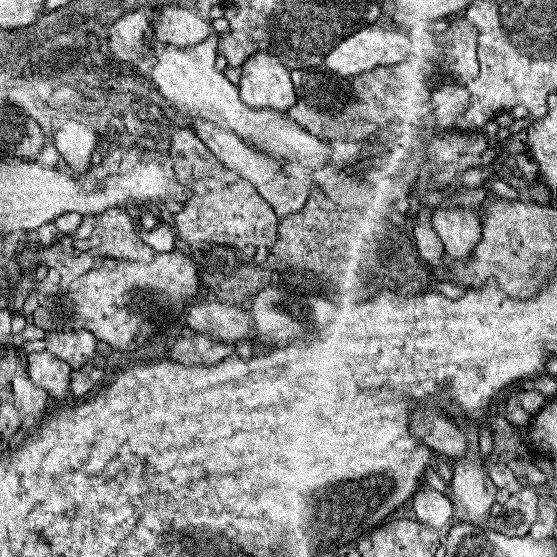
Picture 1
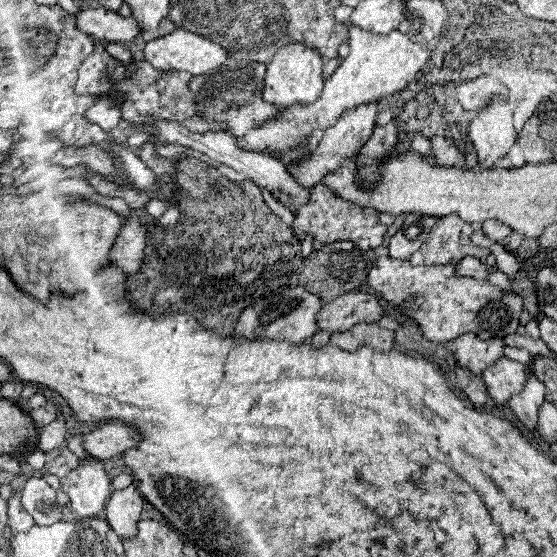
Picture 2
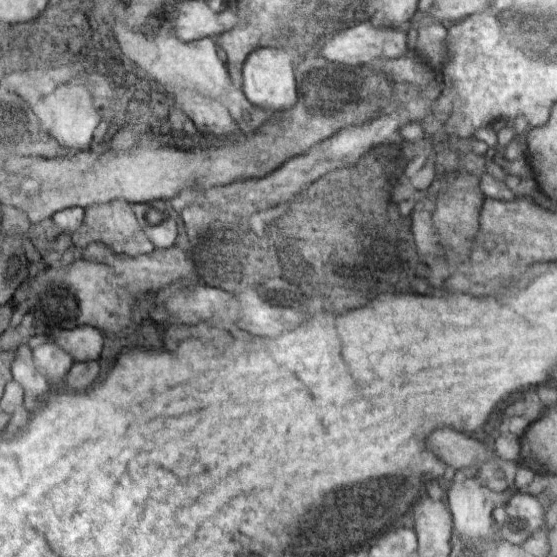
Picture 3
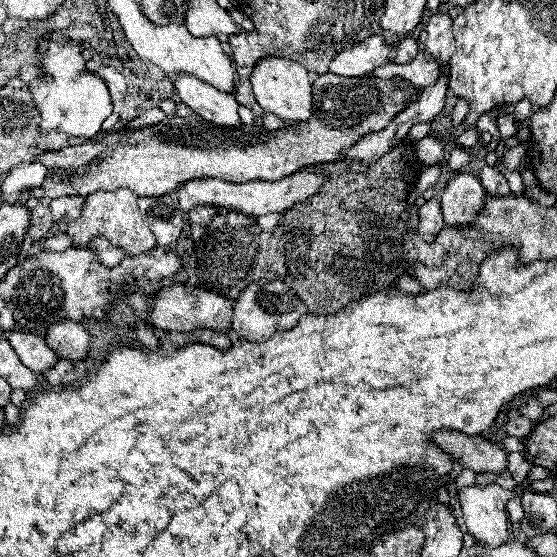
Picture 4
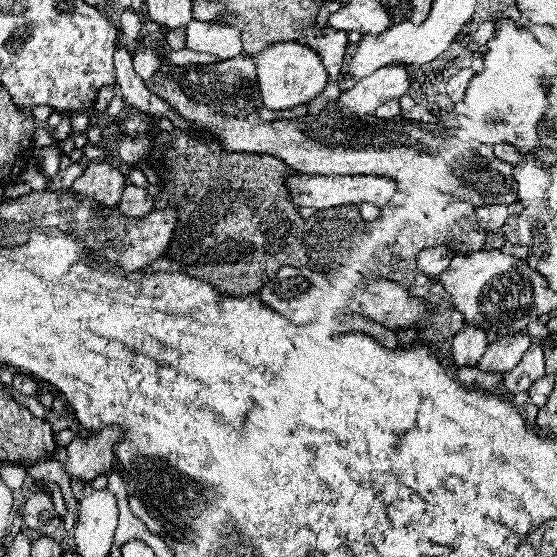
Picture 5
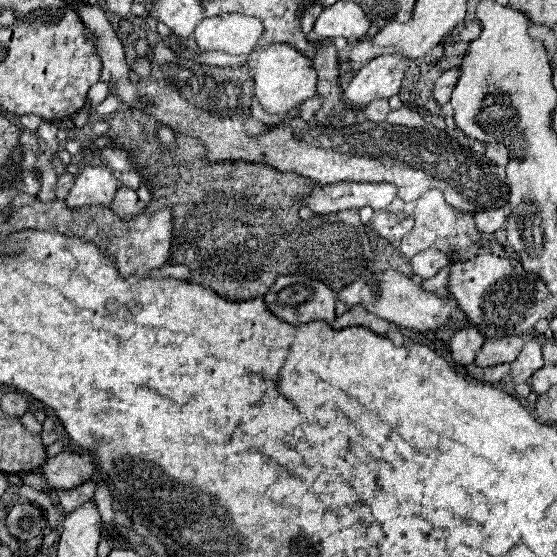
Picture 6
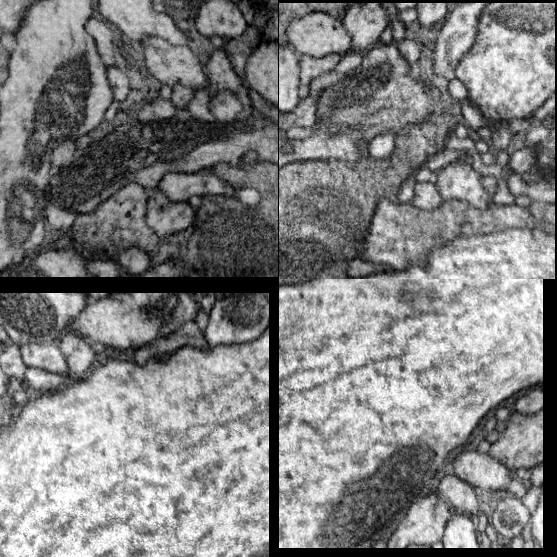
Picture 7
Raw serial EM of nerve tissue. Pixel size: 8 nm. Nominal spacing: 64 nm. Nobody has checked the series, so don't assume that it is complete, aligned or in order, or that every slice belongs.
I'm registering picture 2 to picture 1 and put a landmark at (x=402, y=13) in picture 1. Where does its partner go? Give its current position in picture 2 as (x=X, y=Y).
(x=150, y=20)

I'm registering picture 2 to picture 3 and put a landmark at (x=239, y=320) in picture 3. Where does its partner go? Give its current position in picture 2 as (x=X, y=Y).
(x=327, y=320)

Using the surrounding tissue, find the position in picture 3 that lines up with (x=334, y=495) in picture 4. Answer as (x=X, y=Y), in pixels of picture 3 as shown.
(x=333, y=498)

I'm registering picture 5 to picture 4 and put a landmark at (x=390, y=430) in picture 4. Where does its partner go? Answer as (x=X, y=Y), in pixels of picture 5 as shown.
(x=167, y=425)

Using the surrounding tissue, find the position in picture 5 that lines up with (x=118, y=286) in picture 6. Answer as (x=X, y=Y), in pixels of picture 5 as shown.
(x=121, y=273)

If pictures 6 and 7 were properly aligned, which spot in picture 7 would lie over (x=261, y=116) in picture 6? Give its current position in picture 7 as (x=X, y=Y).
(x=292, y=115)

